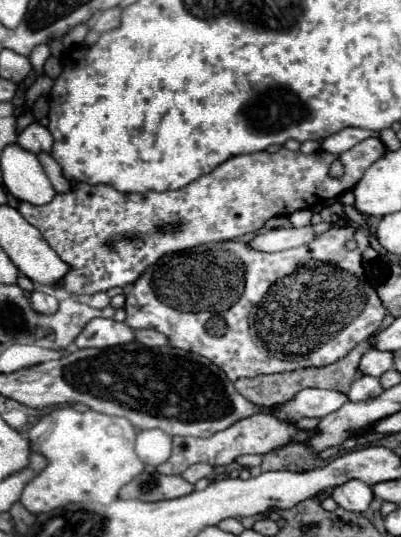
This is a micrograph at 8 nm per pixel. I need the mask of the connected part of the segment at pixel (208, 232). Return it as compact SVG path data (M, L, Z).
M367 138L359 144L355 144L351 150L339 154L337 158L345 166L343 178L329 178L329 166L335 160L335 154L329 154L325 150L303 154L303 152L291 152L287 148L281 148L277 152L253 152L253 154L241 154L233 156L221 166L217 166L213 172L197 178L195 182L187 184L179 190L167 190L167 192L143 192L143 194L125 194L115 190L109 184L85 184L79 182L73 190L55 194L55 198L45 206L35 206L29 202L19 202L19 212L27 222L31 222L35 228L39 228L47 240L47 244L57 252L57 256L69 264L69 272L59 280L59 288L65 288L71 294L97 294L107 292L109 288L125 288L127 284L133 284L145 268L155 264L165 254L189 250L199 244L207 242L221 242L221 240L235 240L243 234L257 232L265 226L267 220L275 216L289 216L295 210L311 208L311 204L319 200L333 200L341 196L343 192L349 192L355 188L355 184L361 180L365 170L379 160L385 154L385 146L379 138Z

